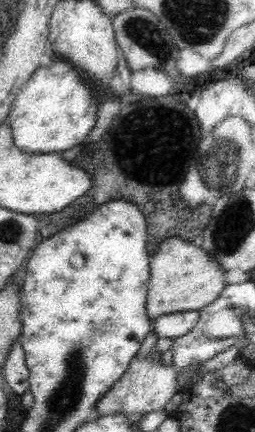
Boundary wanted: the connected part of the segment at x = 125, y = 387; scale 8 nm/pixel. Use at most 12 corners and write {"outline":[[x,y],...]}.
{"outline":[[154,349],[135,356],[94,404],[96,416],[165,409],[177,374]]}

